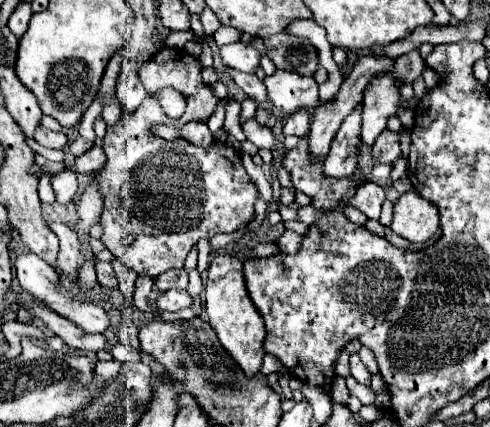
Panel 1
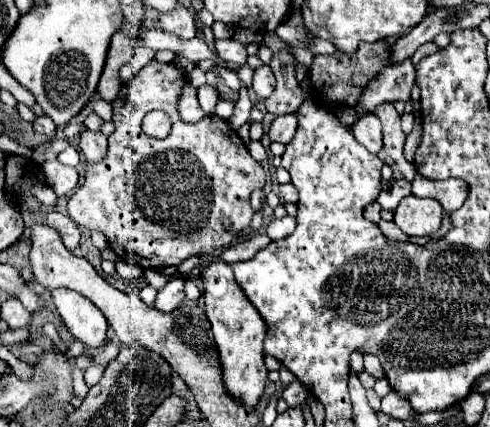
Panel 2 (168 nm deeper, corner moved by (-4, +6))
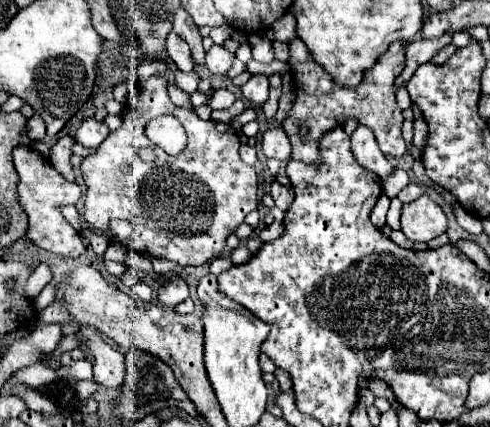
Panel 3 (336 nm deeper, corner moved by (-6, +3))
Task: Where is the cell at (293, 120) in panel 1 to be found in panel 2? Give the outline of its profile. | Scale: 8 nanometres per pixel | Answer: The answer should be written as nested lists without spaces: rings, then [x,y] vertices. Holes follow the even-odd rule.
[[[288,114],[288,116],[276,116],[270,130],[268,130],[268,136],[270,136],[270,142],[282,142],[282,144],[288,144],[294,134],[296,134],[296,114]]]

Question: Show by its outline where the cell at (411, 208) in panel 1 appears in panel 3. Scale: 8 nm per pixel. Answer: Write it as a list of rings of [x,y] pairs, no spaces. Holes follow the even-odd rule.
[[[422,195],[420,199],[406,203],[402,207],[402,233],[410,241],[430,241],[446,231],[446,215],[440,209],[440,205],[430,199],[428,195]]]

